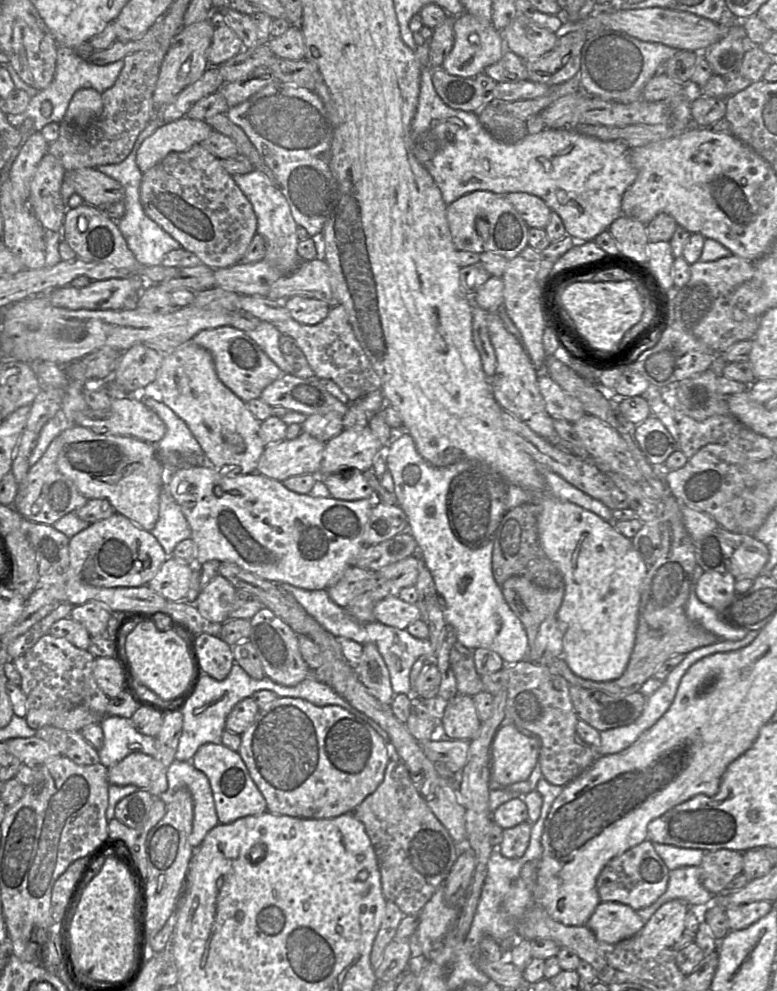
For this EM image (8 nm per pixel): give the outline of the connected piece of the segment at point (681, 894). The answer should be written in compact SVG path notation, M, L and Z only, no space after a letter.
M684 866L669 871L666 891L650 906L637 911L646 923L651 916L666 902L679 899L690 908L705 908L713 903L713 895L700 882L700 866Z

